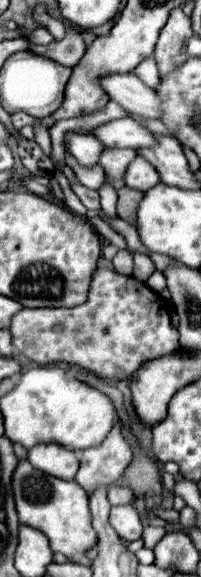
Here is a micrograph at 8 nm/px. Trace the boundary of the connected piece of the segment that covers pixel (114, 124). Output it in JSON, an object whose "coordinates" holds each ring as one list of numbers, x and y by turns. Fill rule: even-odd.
{"coordinates":[[122,117,122,119,114,119,110,123,104,123,104,125,96,127,94,133,98,135,100,143,106,149,112,149,112,147,138,149,138,147,152,147,156,143,154,135,130,117]]}

